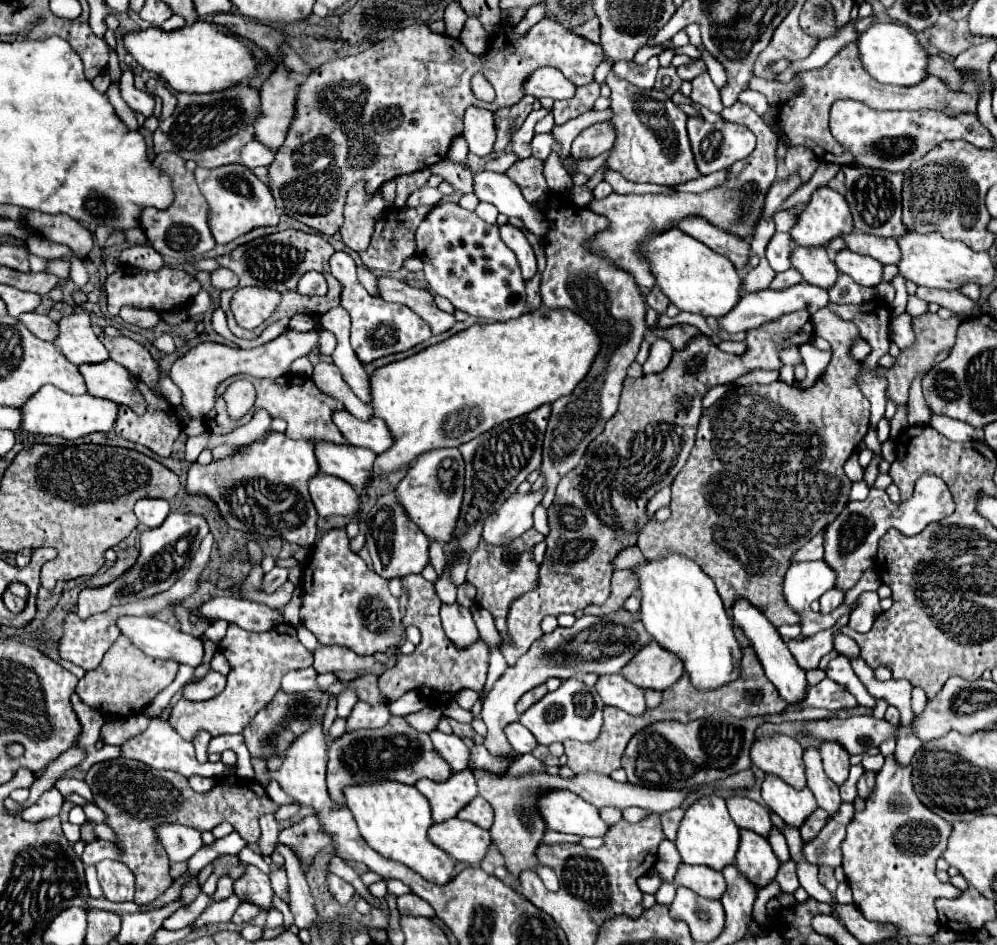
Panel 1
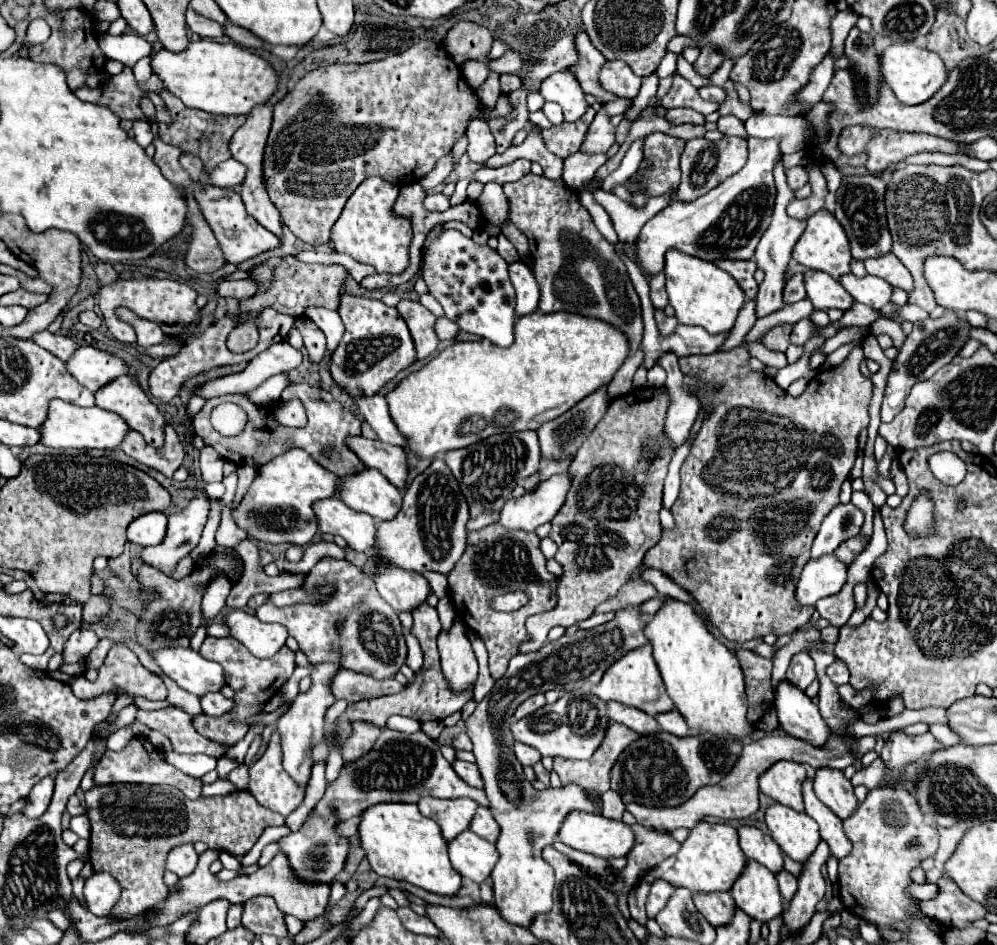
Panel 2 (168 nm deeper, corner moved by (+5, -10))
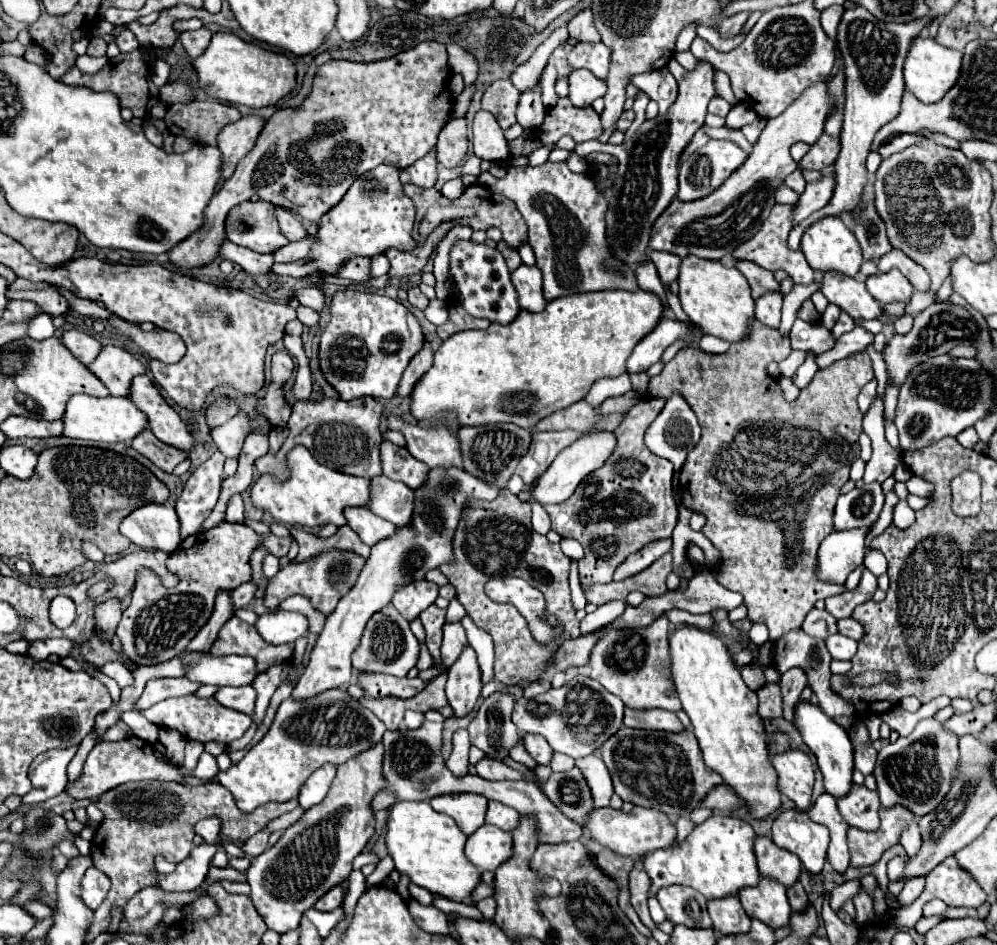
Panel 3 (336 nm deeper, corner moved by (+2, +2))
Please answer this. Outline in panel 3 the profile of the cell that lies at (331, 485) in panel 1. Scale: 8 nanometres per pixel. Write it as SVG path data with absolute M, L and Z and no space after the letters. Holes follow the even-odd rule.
M345 508L345 516L347 516L347 526L355 530L367 546L373 546L375 542L395 532L395 526L389 520L379 518L369 508Z

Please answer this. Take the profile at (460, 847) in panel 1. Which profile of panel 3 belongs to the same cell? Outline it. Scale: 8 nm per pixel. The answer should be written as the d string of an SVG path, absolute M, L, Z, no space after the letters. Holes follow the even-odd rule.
M483 824L481 828L477 828L477 832L473 832L473 836L467 838L465 856L477 870L493 872L513 854L511 844L513 842L509 832L503 832L497 826Z

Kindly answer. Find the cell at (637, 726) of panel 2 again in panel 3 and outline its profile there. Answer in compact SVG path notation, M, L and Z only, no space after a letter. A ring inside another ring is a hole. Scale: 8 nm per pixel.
M625 708L623 724L627 728L643 728L643 730L665 730L665 732L681 732L683 724L673 712L665 710L645 710L637 712L633 708Z

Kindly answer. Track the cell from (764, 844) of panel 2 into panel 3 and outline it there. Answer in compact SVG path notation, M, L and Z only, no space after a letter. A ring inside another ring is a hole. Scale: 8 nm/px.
M755 836L755 856L759 864L759 872L767 878L775 878L785 886L797 882L801 872L801 862L785 848L777 848L767 836Z

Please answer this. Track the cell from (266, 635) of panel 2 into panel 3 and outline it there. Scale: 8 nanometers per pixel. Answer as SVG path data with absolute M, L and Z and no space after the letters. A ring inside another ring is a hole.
M267 612L257 618L255 628L269 644L285 644L307 636L307 618L299 612Z

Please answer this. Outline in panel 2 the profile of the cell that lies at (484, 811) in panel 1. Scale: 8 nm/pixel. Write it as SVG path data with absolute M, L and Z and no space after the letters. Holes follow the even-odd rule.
M478 808L472 824L470 824L470 830L474 830L478 836L490 840L490 842L496 842L498 840L498 834L500 834L500 826L498 822L494 820L492 812L486 810L486 808Z

